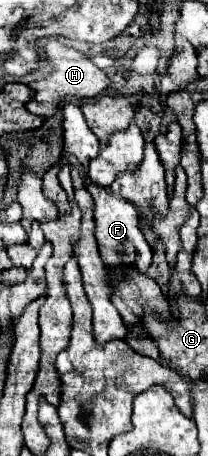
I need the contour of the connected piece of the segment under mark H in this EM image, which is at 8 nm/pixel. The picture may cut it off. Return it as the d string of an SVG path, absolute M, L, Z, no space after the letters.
M52 39L48 41L48 47L46 47L46 55L48 55L48 61L52 63L52 73L44 79L40 79L40 83L30 83L30 87L36 91L36 97L30 99L26 103L26 109L34 115L42 115L42 117L50 117L56 113L56 109L60 107L60 103L64 103L66 99L84 99L84 97L96 97L100 93L104 93L108 87L110 87L110 79L108 75L98 69L90 59L88 55L72 49L72 47L66 47L62 45L60 41Z

